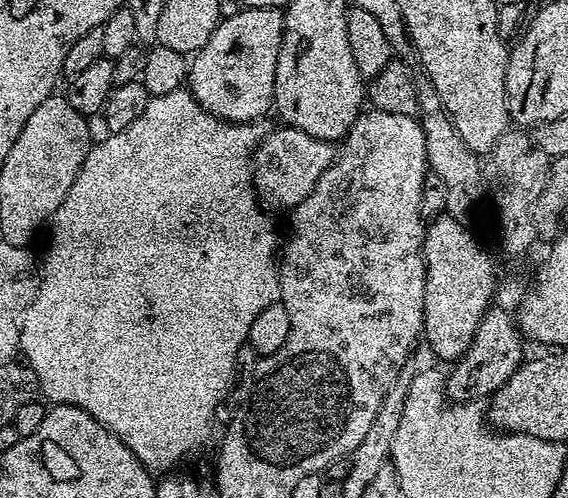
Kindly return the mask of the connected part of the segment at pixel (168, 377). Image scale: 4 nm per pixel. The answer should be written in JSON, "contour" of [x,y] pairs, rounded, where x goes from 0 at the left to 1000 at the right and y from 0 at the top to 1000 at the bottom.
{"contour":[[[327,175],[305,181],[305,189],[268,193],[262,213],[255,213],[234,253],[183,271],[176,289],[174,283],[162,287],[129,373],[121,373],[121,390],[114,390],[114,406],[100,414],[86,444],[90,476],[83,482],[83,516],[77,522],[74,516],[62,596],[44,622],[33,707],[48,737],[58,743],[67,785],[74,793],[77,787],[92,813],[127,811],[150,823],[178,847],[178,855],[213,880],[268,952],[306,942],[301,940],[306,932],[354,906],[370,888],[371,843],[375,851],[394,795],[408,785],[407,761],[417,755],[417,711],[435,691],[438,655],[445,655],[445,639],[452,639],[467,614],[491,602],[484,450],[461,426],[465,420],[445,367],[445,307],[460,279],[456,255],[449,245],[405,249],[368,229]]]}

